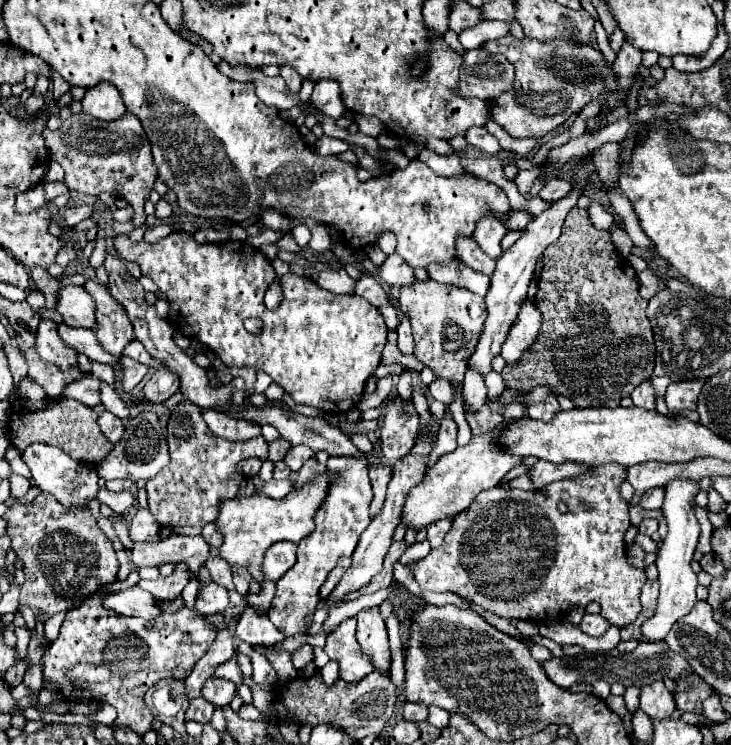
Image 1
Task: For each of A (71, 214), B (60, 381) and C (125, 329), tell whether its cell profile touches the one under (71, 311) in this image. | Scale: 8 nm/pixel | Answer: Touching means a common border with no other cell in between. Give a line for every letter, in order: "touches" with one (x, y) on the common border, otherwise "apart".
A: apart
B: apart
C: touches (94, 304)

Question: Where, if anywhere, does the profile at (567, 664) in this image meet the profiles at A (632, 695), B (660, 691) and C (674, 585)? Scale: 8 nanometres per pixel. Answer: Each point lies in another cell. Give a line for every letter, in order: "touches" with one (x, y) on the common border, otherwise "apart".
A: touches (633, 685)
B: touches (651, 682)
C: touches (656, 641)

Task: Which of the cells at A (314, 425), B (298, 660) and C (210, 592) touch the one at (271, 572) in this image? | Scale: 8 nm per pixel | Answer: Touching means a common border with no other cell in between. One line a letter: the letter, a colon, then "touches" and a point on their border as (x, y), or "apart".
A: apart
B: apart
C: apart

